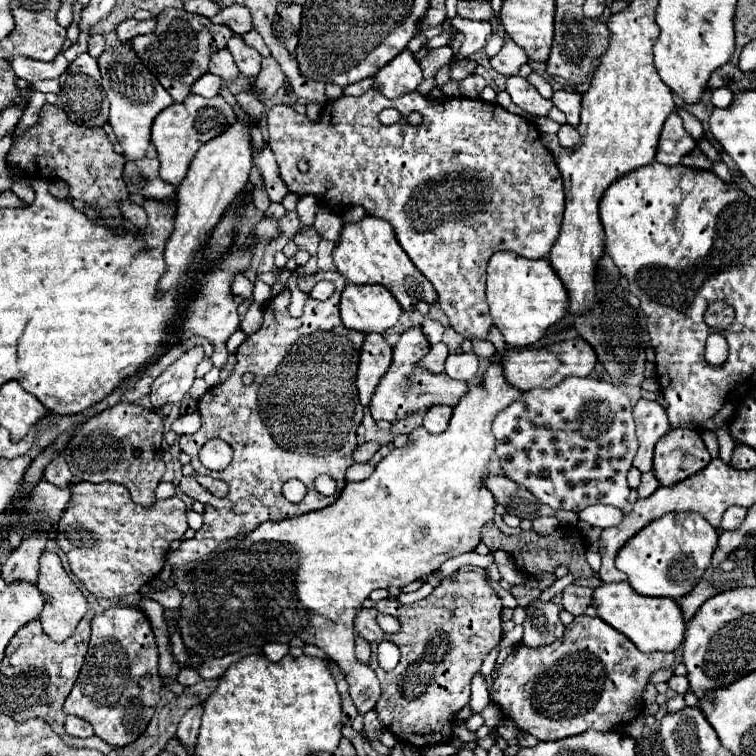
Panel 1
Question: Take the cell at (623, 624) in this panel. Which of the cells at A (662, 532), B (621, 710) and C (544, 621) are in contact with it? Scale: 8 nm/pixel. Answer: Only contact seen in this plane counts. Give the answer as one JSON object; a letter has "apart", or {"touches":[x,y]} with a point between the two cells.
{"A":{"touches":[648,595]},"B":{"touches":[630,639]},"C":"apart"}

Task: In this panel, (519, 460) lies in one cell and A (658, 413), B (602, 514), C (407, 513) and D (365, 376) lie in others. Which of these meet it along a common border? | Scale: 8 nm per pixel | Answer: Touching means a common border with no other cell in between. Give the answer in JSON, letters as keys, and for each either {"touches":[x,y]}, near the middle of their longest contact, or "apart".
{"A":{"touches":[635,434]},"B":{"touches":[600,503]},"C":{"touches":[494,436]},"D":"apart"}

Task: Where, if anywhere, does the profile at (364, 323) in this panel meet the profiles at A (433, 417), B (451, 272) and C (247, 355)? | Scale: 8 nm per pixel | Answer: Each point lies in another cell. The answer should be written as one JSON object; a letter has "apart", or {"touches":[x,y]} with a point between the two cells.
{"A":"apart","B":"apart","C":{"touches":[340,316]}}

